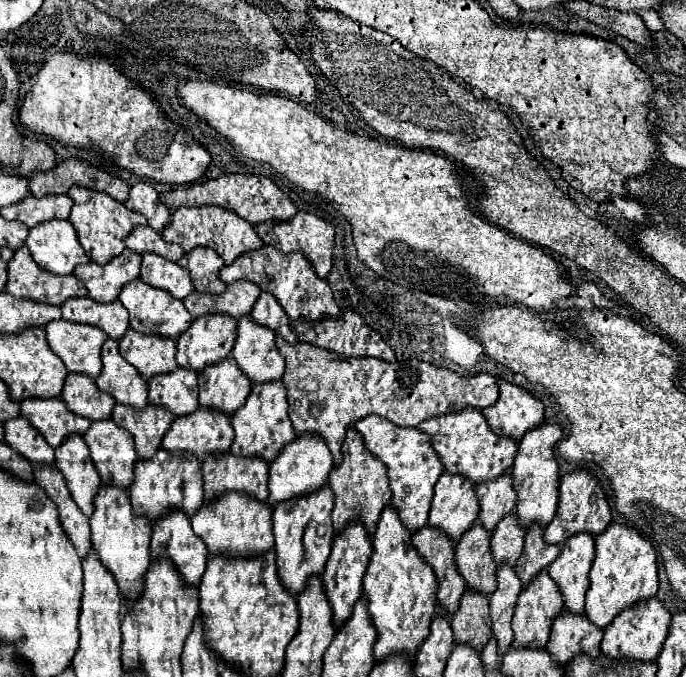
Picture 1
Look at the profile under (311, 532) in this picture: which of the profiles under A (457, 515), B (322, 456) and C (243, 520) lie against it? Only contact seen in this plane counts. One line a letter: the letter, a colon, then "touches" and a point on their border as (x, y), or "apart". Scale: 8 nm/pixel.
A: apart
B: touches (299, 496)
C: touches (272, 529)

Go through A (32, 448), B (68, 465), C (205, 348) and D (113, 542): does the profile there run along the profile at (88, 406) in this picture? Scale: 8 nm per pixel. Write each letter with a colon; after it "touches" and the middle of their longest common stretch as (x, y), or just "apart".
A: apart
B: apart
C: apart
D: apart

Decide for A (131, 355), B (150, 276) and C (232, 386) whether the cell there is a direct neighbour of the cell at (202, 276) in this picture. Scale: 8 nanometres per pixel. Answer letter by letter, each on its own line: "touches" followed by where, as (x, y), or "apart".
A: apart
B: touches (188, 274)
C: apart

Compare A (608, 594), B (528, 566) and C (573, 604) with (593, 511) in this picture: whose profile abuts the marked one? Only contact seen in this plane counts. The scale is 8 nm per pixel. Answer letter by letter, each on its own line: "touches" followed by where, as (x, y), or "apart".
A: touches (603, 530)
B: touches (547, 542)
C: touches (579, 533)

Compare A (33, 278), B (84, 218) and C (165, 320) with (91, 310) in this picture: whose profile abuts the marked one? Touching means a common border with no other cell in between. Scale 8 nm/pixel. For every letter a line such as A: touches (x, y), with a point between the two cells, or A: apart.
A: touches (73, 298)
B: apart
C: touches (126, 310)

